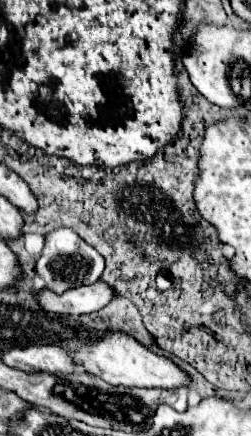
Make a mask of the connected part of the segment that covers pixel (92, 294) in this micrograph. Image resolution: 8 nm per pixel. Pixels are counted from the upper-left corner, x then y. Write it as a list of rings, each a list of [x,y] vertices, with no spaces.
[[[98,280],[90,286],[72,288],[60,296],[54,294],[52,290],[42,288],[38,292],[38,302],[48,312],[78,316],[78,314],[90,314],[102,310],[114,296],[116,296],[114,288],[110,288],[110,284],[106,284],[104,280]]]

